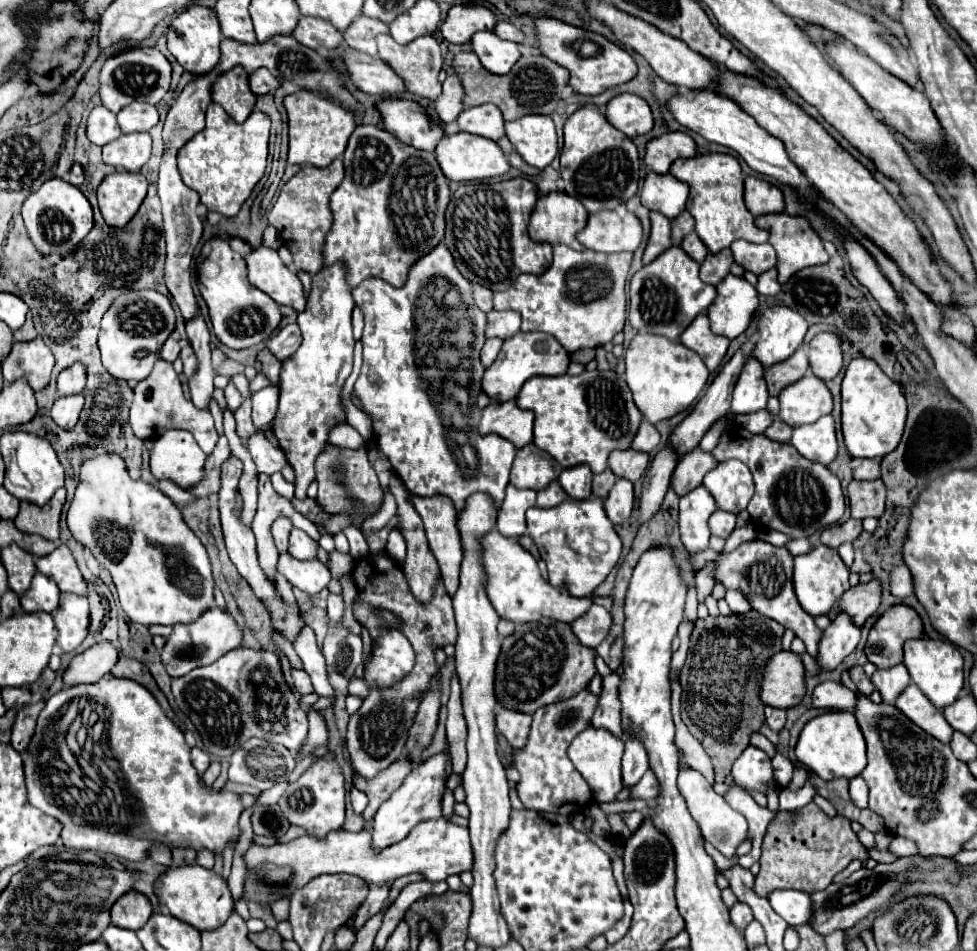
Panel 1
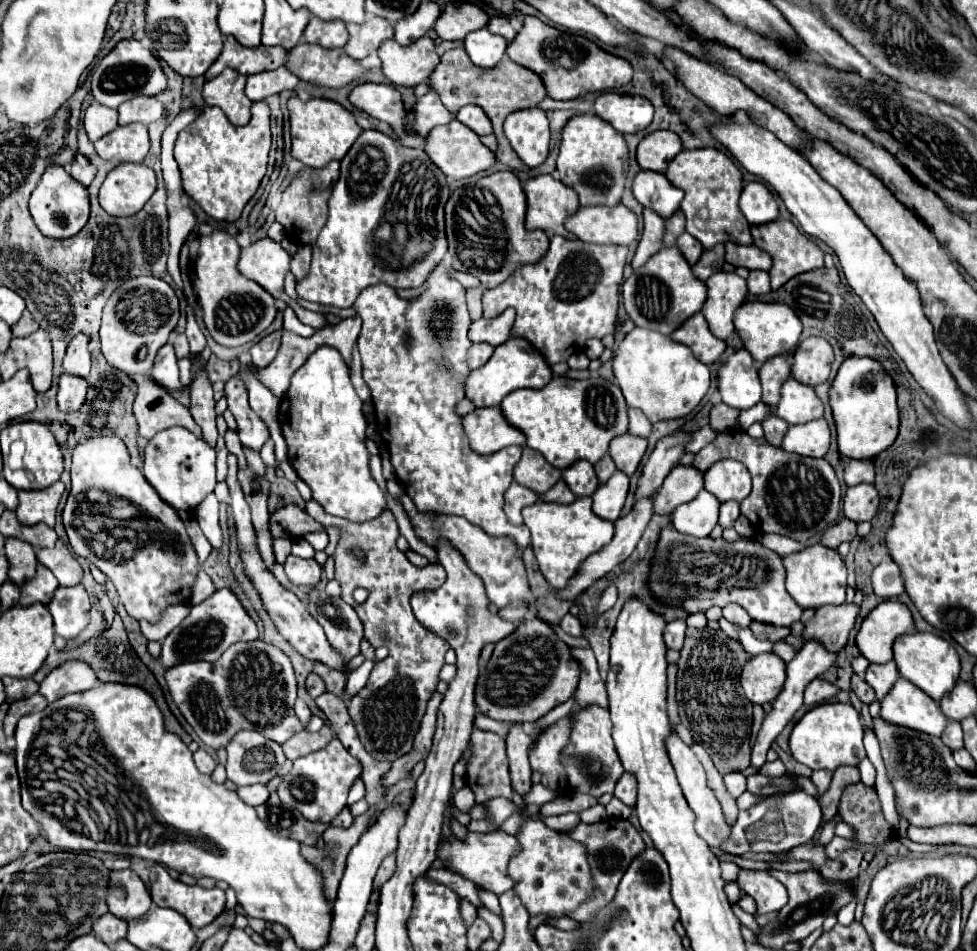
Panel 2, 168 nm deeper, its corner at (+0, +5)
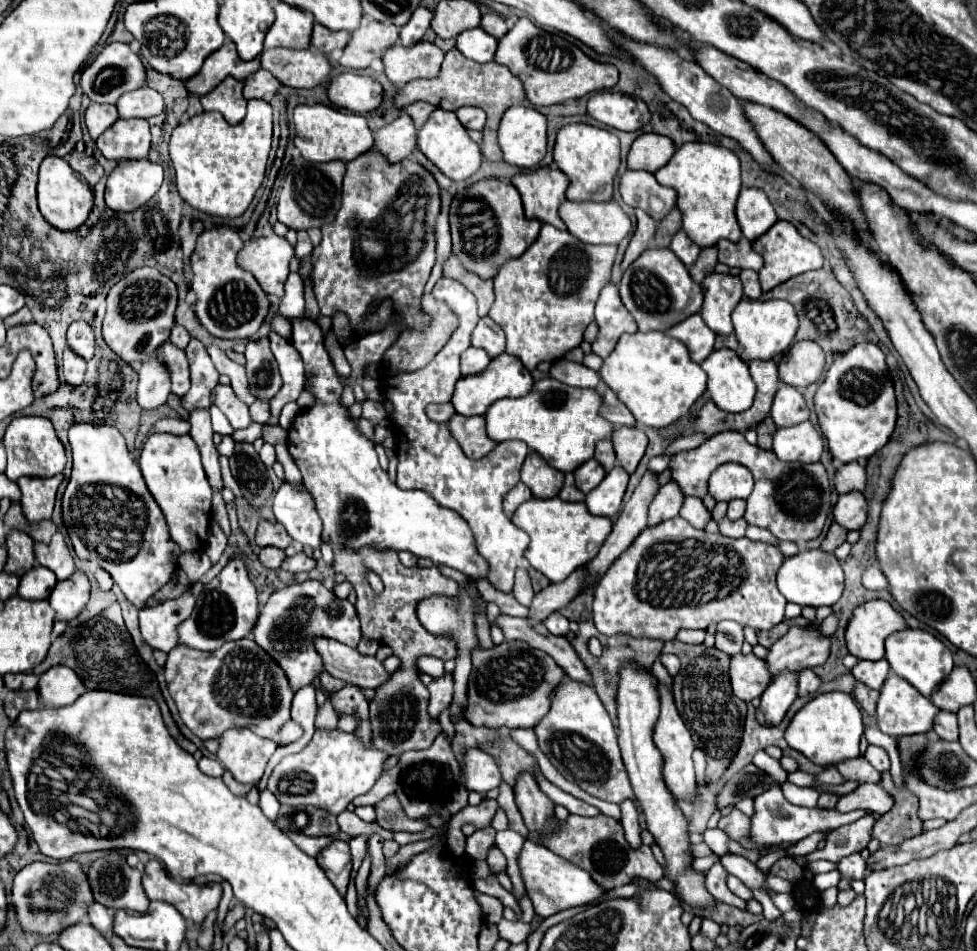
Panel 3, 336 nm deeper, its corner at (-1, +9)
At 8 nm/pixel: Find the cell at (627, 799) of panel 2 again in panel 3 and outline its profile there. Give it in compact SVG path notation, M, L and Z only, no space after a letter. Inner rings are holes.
M627 798L627 800L621 802L621 824L625 828L627 842L633 848L641 846L641 838L639 838L639 832L641 832L641 828L639 828L639 812L637 812L635 800Z

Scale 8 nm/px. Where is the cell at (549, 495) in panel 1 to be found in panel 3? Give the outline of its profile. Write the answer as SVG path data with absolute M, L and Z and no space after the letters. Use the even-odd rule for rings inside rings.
M571 472L565 474L565 484L563 484L561 492L559 492L559 498L561 498L561 500L569 500L569 502L581 502L581 500L585 498L585 494L583 494L581 490L577 490Z

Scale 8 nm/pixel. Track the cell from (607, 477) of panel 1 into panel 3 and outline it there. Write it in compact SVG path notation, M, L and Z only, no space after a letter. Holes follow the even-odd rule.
M605 440L605 442L599 442L599 444L597 444L597 448L595 448L595 460L597 460L607 472L617 466L617 458L615 458L611 440Z

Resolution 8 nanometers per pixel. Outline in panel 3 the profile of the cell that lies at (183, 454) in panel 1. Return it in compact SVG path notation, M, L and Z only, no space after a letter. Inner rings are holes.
M153 432L145 442L139 458L139 468L147 482L149 492L163 510L169 522L171 538L179 544L181 552L201 550L207 538L211 520L211 484L201 464L201 452L189 434L161 434Z

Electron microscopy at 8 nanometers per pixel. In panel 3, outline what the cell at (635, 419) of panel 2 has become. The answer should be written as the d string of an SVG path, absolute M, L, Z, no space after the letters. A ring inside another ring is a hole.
M599 382L597 390L601 390L603 394L603 414L609 422L613 422L615 426L637 426L637 420L633 418L629 408L617 398L617 394L609 386L605 386L605 382Z

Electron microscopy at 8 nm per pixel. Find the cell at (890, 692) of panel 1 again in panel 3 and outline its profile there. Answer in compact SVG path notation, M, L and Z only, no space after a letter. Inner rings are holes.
M885 658L877 660L877 662L869 662L869 660L861 660L851 672L853 676L857 678L857 682L863 682L865 686L869 688L875 688L875 690L881 690L883 682L887 680L889 676L889 662Z

